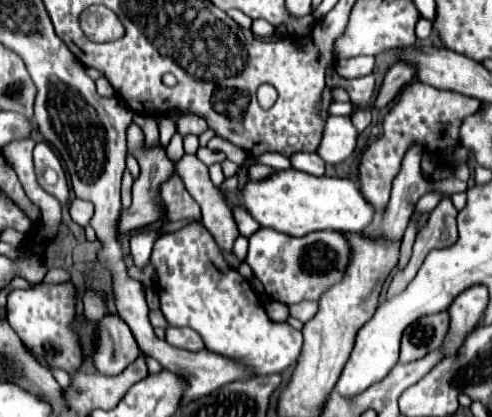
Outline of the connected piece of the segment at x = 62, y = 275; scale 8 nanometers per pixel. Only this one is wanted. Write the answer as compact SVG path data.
M53 268L48 271L42 283L62 283L69 281L71 275L68 271L62 268Z

